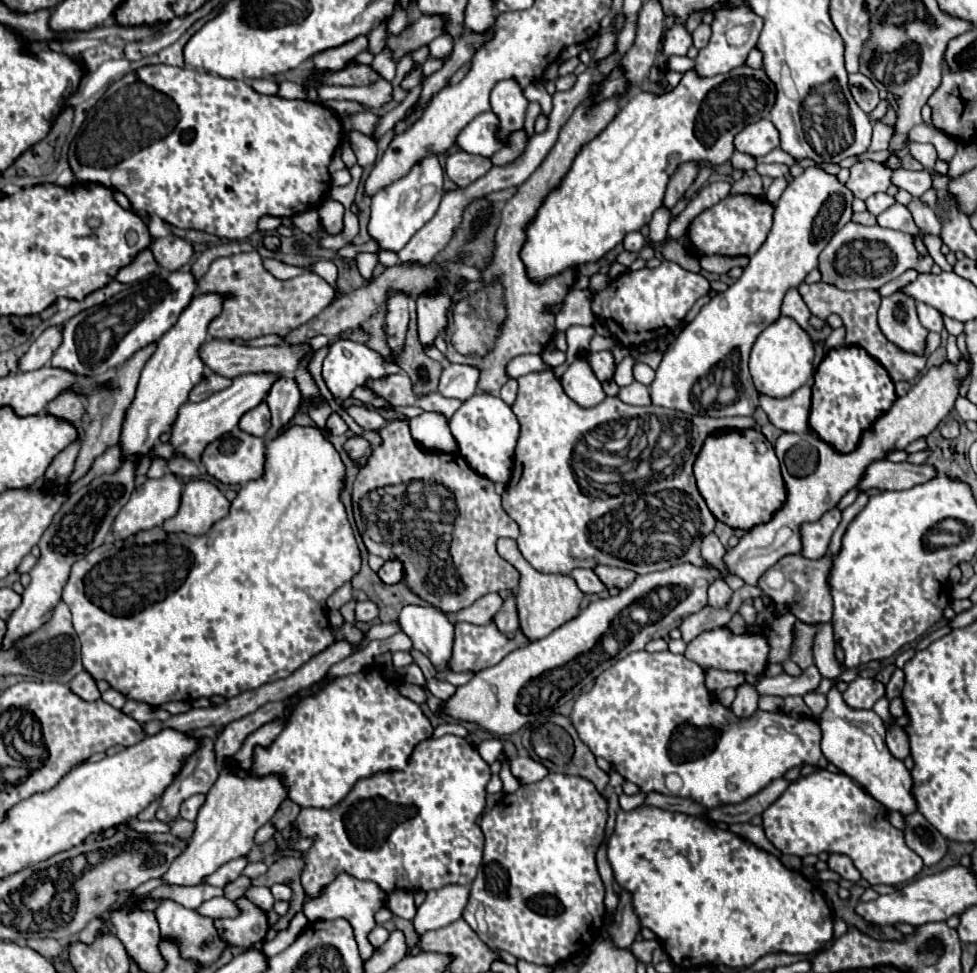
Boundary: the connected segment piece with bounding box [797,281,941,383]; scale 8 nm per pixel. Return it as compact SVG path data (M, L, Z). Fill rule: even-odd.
M823 281L819 283L801 283L799 287L799 295L803 297L805 305L809 307L809 311L819 317L819 319L827 319L831 313L837 313L841 319L843 319L843 325L847 327L847 337L845 337L845 345L859 345L863 347L871 357L875 357L887 371L892 381L912 381L923 367L925 367L925 361L927 361L927 355L933 353L939 343L941 343L941 337L939 333L929 333L927 337L927 353L925 357L917 357L917 355L911 355L911 353L905 353L901 351L899 347L895 347L893 343L887 341L887 337L881 333L879 325L877 325L877 309L881 305L881 297L877 291L873 289L863 289L863 291L843 291L843 289L835 289L835 285L827 285Z

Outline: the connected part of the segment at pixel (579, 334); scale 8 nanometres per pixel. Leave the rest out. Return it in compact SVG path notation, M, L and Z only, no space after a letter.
M573 325L571 329L567 329L567 345L569 345L569 349L566 351L567 359L563 365L554 368L554 374L557 378L560 379L562 377L571 361L583 357L589 351L589 341L591 341L593 335L595 335L593 327Z

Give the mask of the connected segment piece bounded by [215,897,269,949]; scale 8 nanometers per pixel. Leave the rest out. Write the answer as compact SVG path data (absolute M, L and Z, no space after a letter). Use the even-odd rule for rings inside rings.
M241 897L235 901L241 909L241 915L235 919L215 919L217 929L221 931L221 937L229 945L239 947L255 947L265 939L265 933L269 929L267 915L257 905L253 905L249 899Z

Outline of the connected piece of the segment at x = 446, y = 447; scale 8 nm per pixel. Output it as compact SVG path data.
M345 399L341 403L341 409L347 411L353 405L361 405L367 407L371 411L381 413L385 419L399 419L399 421L407 421L409 429L411 429L411 437L415 439L415 443L419 443L423 449L433 451L433 453L453 453L457 451L457 441L455 437L451 437L449 431L449 421L447 417L443 417L443 413L431 413L431 411L423 411L417 417L407 417L397 409L391 409L387 405L387 409L375 409L373 405L363 405L359 399Z

